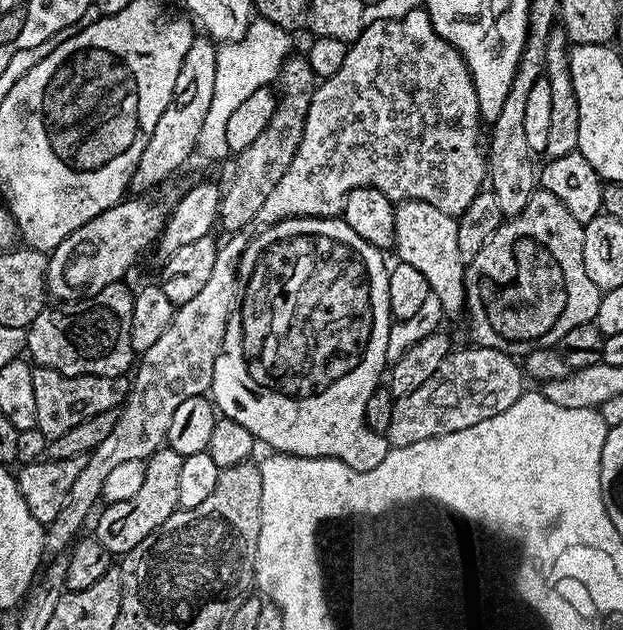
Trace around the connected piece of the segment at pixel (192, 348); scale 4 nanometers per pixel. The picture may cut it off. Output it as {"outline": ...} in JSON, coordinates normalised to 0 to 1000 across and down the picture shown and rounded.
{"outline":[[[392,363],[371,368],[366,381],[352,387],[343,427],[331,452],[305,478],[281,489],[276,514],[266,529],[260,529],[260,535],[254,535],[254,541],[247,541],[247,548],[223,565],[218,597],[210,597],[205,630],[188,657],[181,684],[170,692],[170,700],[164,700],[164,706],[157,706],[157,713],[136,727],[132,751],[125,751],[100,802],[100,814],[75,832],[71,873],[79,883],[90,884],[108,876],[122,860],[141,816],[148,810],[152,813],[154,798],[162,797],[164,763],[170,763],[172,754],[201,732],[242,729],[249,716],[265,708],[273,668],[286,643],[303,630],[327,627],[339,616],[343,573],[350,573],[350,560],[360,556],[366,511],[376,498],[372,486],[382,481],[385,410],[401,378],[400,368],[395,368]]]}

